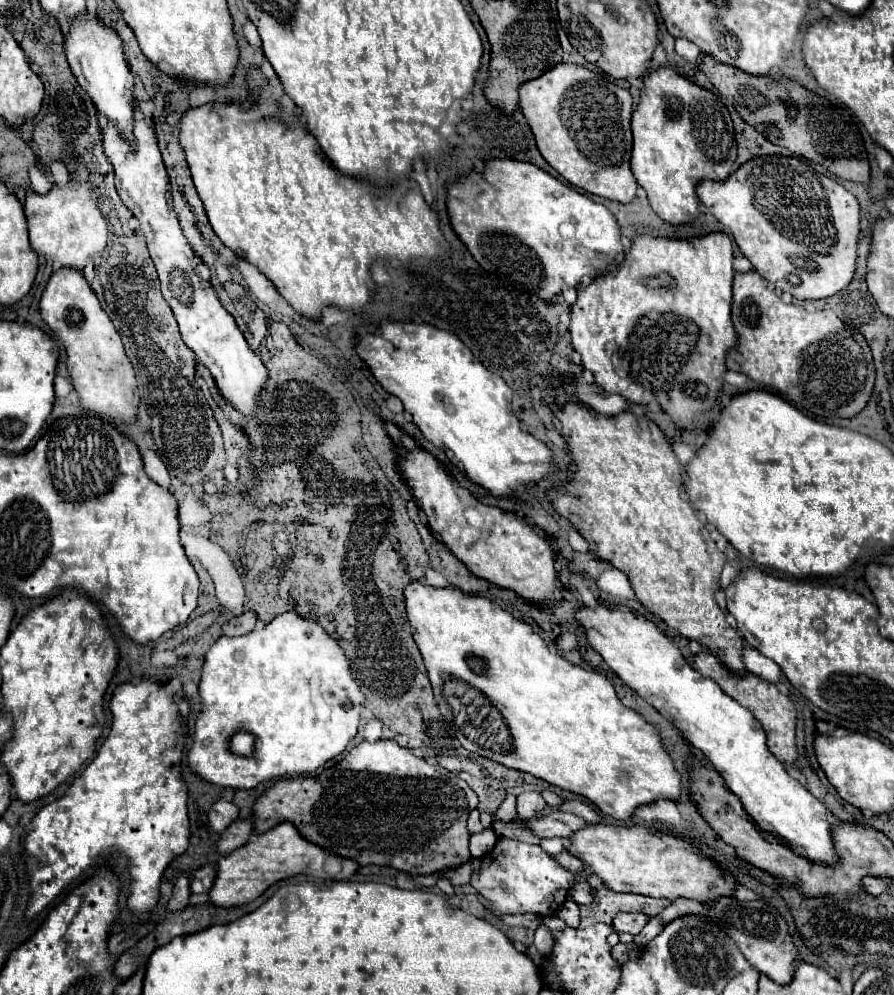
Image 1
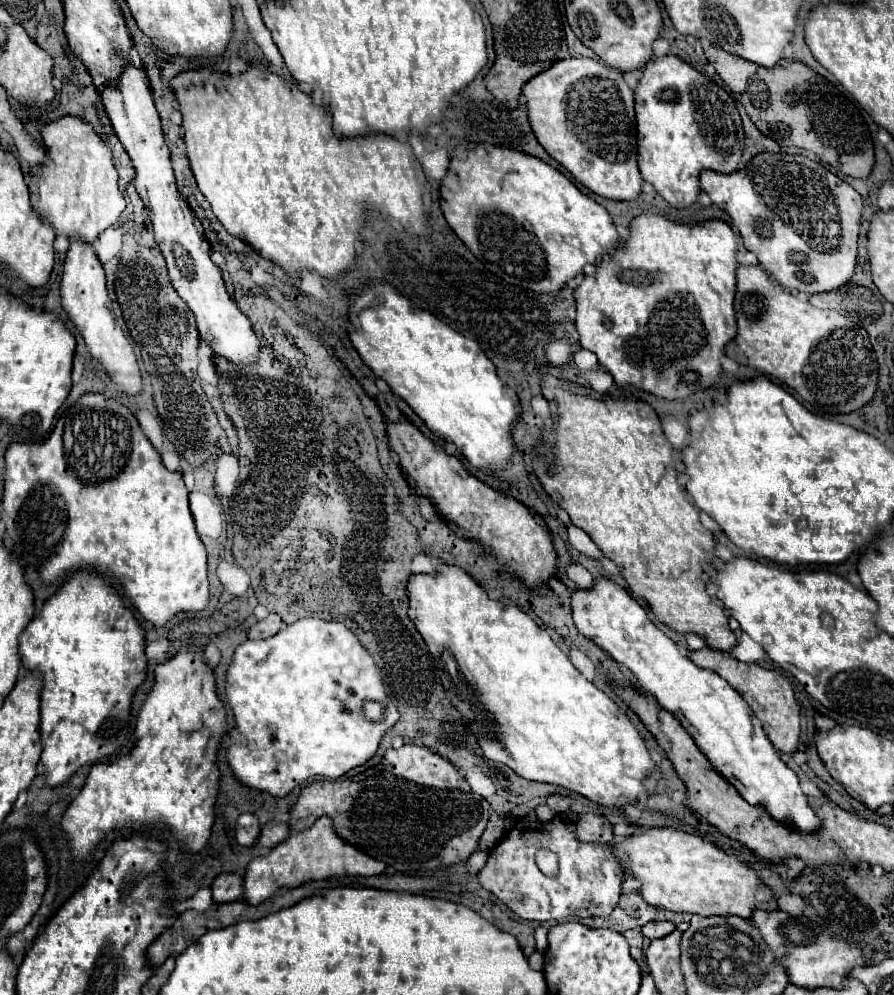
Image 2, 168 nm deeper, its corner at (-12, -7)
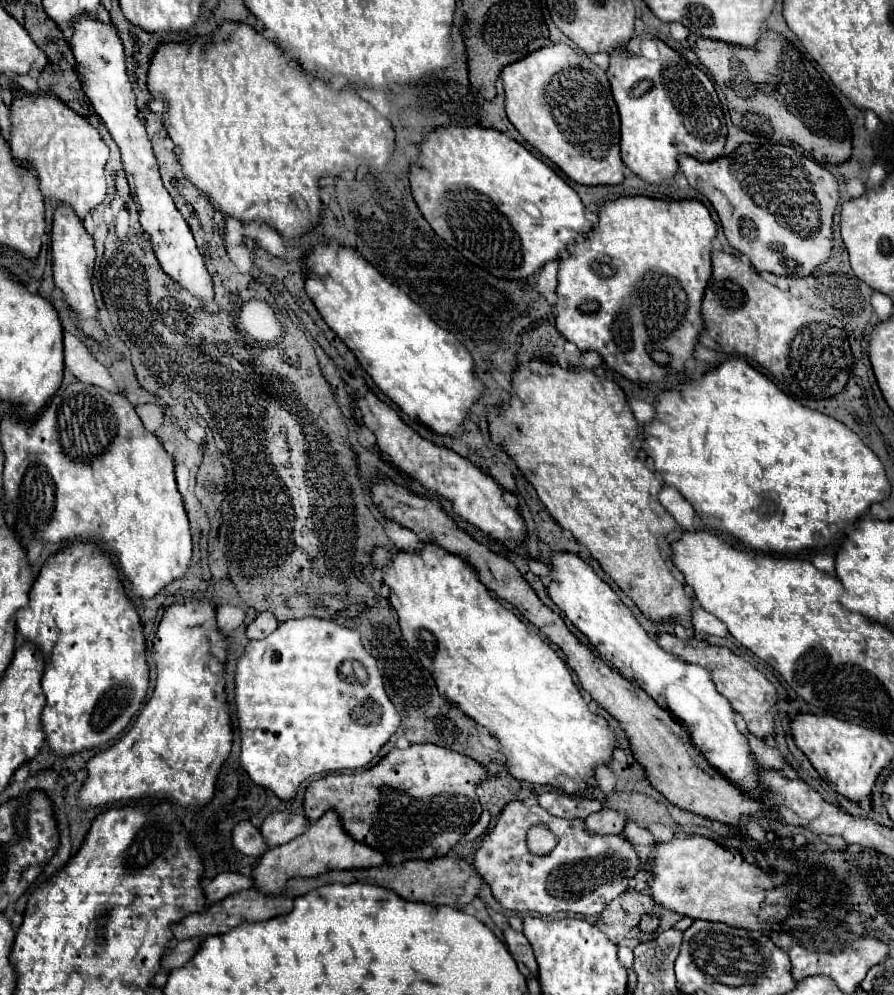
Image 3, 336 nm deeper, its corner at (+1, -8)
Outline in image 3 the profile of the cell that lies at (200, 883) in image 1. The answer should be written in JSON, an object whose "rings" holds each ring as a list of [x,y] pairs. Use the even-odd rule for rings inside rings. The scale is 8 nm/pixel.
{"rings":[[[219,873],[203,887],[203,893],[207,897],[207,903],[213,905],[213,903],[219,903],[221,899],[225,899],[227,895],[239,893],[249,887],[253,887],[251,877],[245,877],[241,873]]]}

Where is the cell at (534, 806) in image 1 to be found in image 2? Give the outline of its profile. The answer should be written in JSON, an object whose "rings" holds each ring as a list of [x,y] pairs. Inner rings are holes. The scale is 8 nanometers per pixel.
{"rings":[[[552,794],[552,796],[548,796],[546,804],[548,804],[554,812],[560,812],[560,814],[566,812],[566,810],[570,810],[570,800],[564,798],[564,796],[560,796],[560,794]]]}

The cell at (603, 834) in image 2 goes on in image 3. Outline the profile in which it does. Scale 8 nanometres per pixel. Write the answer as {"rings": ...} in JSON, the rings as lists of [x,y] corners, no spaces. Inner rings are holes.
{"rings":[[[603,809],[597,813],[591,813],[585,819],[585,829],[593,835],[611,835],[621,833],[625,827],[625,817],[613,809]]]}

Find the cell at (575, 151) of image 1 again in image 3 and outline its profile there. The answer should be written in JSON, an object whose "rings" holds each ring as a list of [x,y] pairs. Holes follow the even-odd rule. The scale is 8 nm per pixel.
{"rings":[[[547,45],[541,51],[533,51],[525,59],[507,65],[501,71],[505,87],[507,117],[521,133],[521,137],[533,145],[541,155],[551,159],[569,179],[579,185],[621,185],[623,161],[619,153],[619,113],[611,95],[607,73],[599,69],[587,55],[579,55],[569,45]]]}

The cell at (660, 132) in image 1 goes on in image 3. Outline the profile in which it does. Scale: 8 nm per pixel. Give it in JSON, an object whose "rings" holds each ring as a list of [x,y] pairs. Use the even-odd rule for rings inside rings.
{"rings":[[[633,37],[629,41],[629,45],[619,47],[619,51],[613,51],[609,55],[611,65],[607,69],[607,75],[609,75],[611,91],[613,91],[615,103],[619,107],[619,117],[621,117],[621,155],[623,155],[625,167],[629,167],[645,183],[671,185],[679,171],[679,163],[677,163],[679,153],[693,155],[695,159],[699,159],[703,163],[715,161],[723,155],[727,129],[725,129],[725,117],[721,111],[721,103],[719,103],[717,91],[715,91],[711,79],[701,69],[697,69],[695,65],[691,65],[689,61],[679,57],[663,41],[659,41],[657,37],[651,37],[651,39],[655,43],[655,47],[659,49],[657,59],[645,57],[641,51],[641,39]],[[707,109],[711,113],[707,113],[707,119],[701,121],[697,117],[697,111],[707,111]]]}

